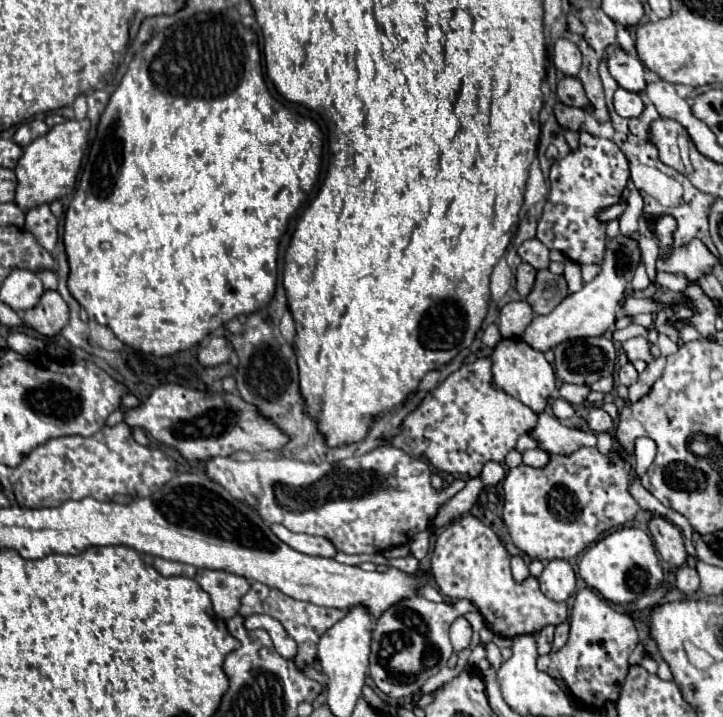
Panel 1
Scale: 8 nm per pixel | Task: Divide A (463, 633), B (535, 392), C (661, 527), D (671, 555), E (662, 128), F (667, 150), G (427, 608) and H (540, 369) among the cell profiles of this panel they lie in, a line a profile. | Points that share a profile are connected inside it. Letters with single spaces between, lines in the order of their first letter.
A
B H
C D
E F
G

